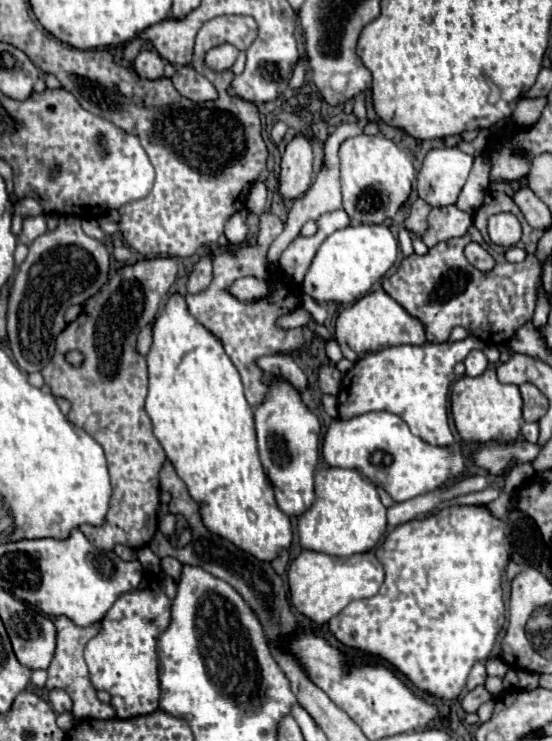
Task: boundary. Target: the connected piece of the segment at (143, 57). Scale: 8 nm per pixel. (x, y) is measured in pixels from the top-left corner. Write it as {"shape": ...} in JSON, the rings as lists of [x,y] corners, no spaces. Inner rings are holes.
{"shape":[[[142,50],[134,60],[134,70],[140,78],[158,80],[164,74],[164,60],[154,50]]]}

